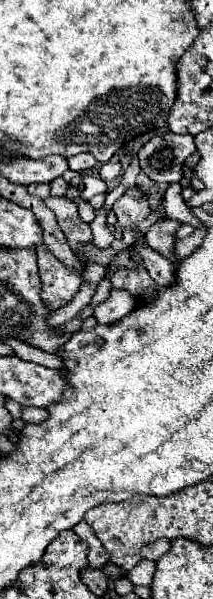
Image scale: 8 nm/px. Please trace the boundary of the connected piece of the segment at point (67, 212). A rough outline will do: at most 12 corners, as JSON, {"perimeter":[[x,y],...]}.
{"perimeter":[[48,197],[44,203],[56,213],[80,265],[80,247],[92,241],[92,229],[80,219],[68,197]]}

